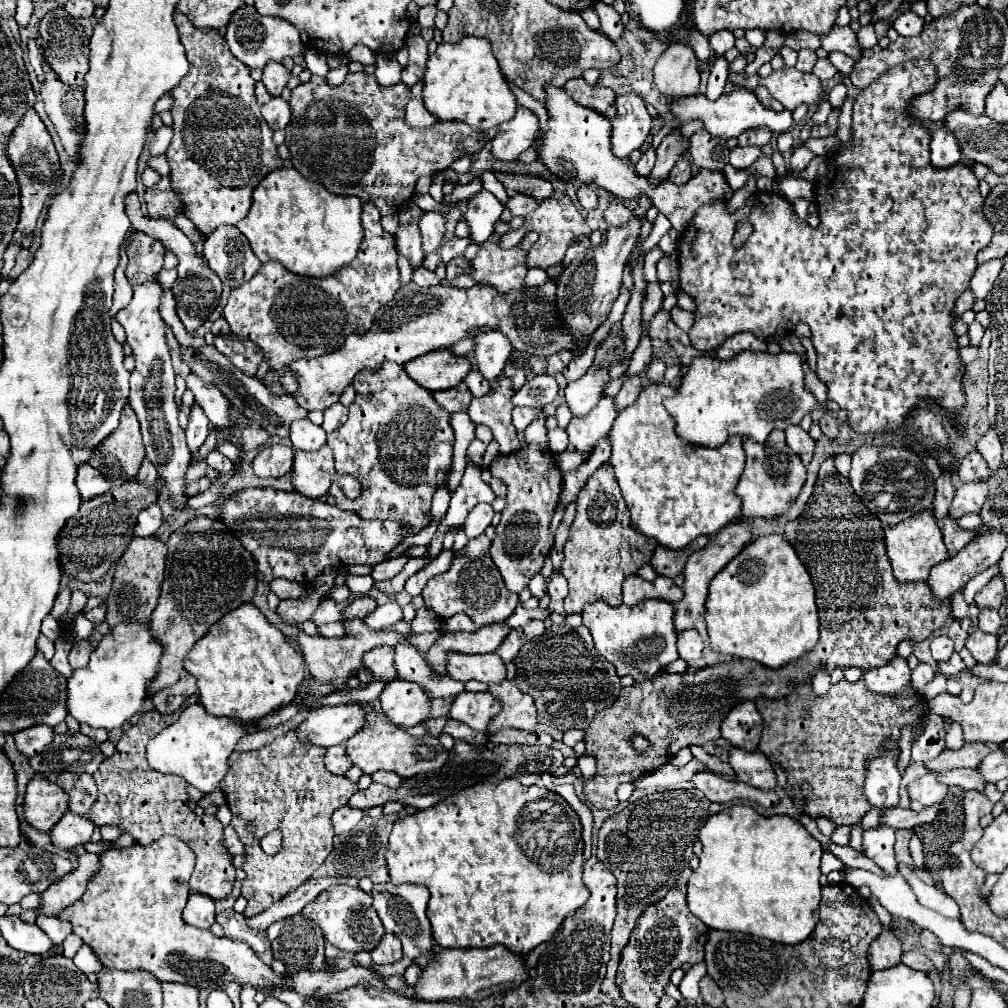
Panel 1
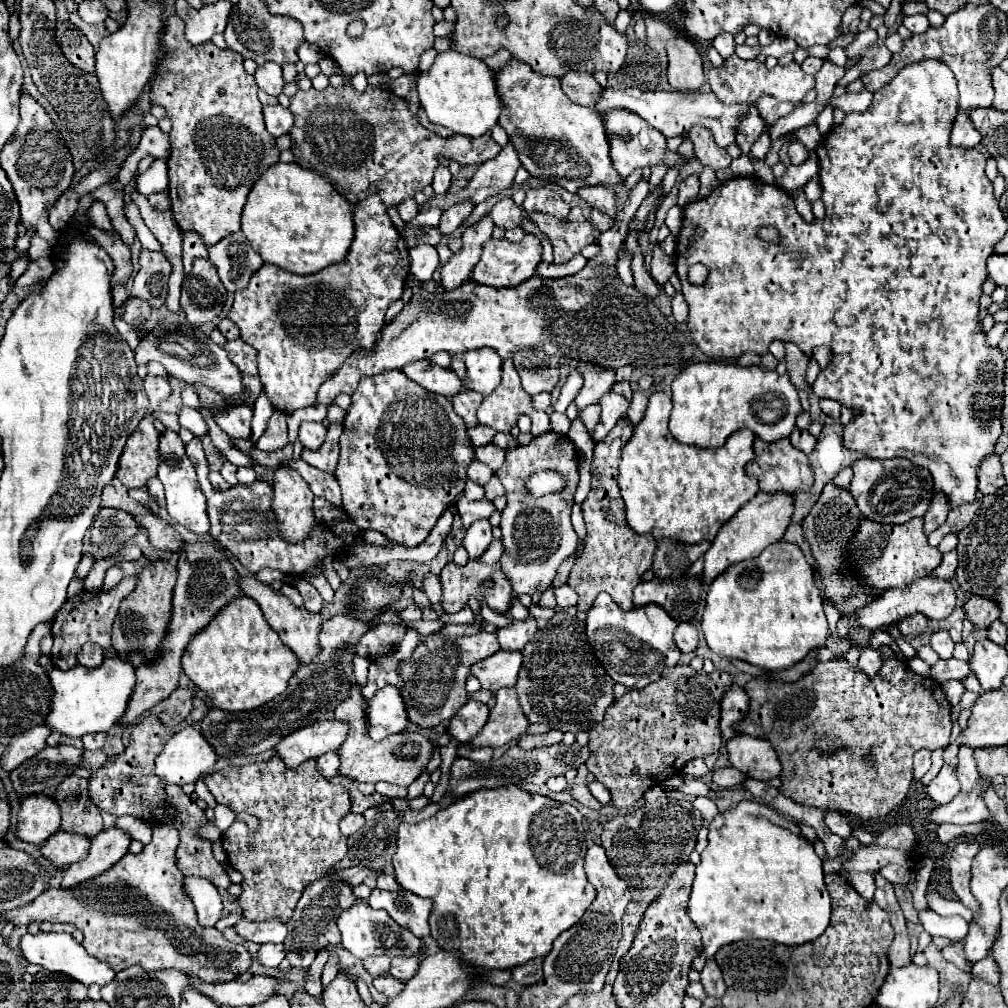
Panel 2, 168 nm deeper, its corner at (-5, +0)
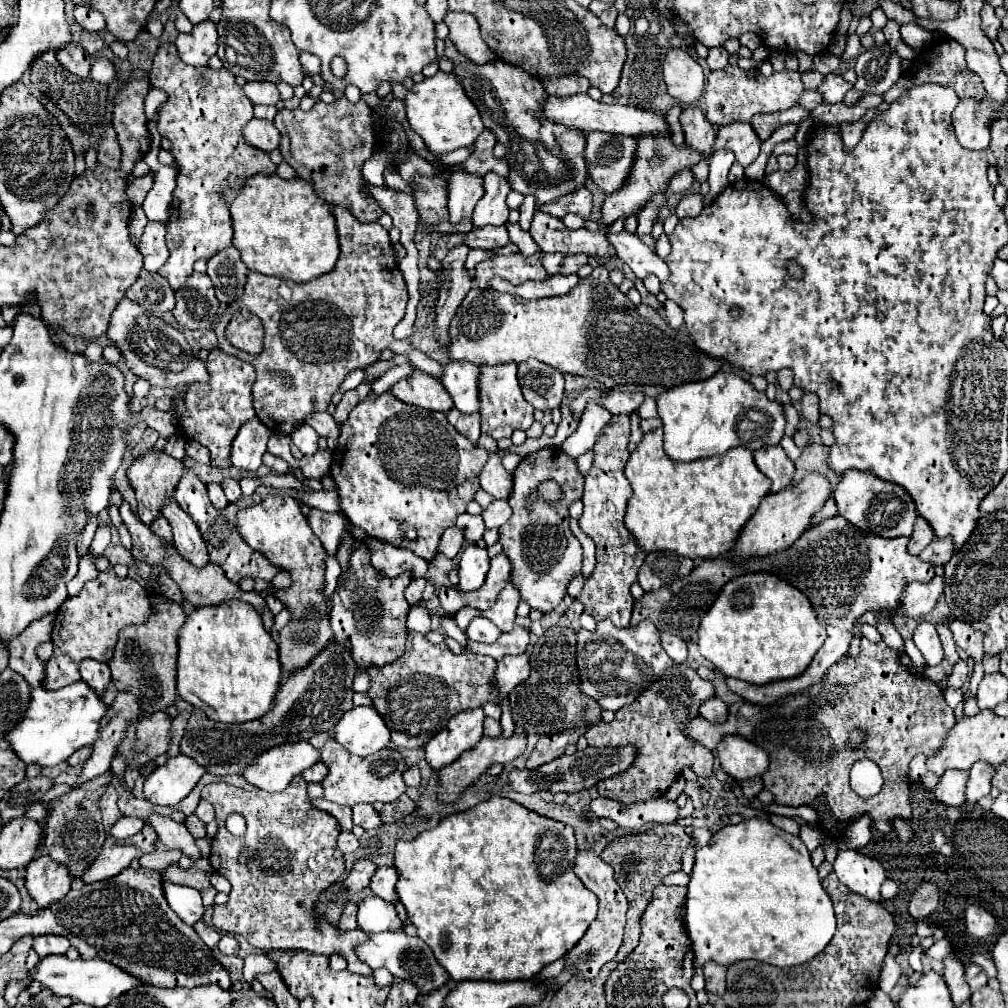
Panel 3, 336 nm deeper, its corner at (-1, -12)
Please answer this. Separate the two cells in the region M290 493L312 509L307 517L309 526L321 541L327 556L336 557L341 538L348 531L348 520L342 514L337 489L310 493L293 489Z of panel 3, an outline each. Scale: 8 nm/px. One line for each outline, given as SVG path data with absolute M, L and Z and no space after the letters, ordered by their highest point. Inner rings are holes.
M296 489L290 491L290 493L296 498L305 503L309 508L320 509L322 512L339 512L342 514L341 501L339 500L339 495L337 489L331 490L329 492L313 491L310 493L303 493Z
M314 507L307 517L307 521L321 541L327 556L336 557L341 538L348 531L348 520L345 515L339 514L339 512L322 512Z

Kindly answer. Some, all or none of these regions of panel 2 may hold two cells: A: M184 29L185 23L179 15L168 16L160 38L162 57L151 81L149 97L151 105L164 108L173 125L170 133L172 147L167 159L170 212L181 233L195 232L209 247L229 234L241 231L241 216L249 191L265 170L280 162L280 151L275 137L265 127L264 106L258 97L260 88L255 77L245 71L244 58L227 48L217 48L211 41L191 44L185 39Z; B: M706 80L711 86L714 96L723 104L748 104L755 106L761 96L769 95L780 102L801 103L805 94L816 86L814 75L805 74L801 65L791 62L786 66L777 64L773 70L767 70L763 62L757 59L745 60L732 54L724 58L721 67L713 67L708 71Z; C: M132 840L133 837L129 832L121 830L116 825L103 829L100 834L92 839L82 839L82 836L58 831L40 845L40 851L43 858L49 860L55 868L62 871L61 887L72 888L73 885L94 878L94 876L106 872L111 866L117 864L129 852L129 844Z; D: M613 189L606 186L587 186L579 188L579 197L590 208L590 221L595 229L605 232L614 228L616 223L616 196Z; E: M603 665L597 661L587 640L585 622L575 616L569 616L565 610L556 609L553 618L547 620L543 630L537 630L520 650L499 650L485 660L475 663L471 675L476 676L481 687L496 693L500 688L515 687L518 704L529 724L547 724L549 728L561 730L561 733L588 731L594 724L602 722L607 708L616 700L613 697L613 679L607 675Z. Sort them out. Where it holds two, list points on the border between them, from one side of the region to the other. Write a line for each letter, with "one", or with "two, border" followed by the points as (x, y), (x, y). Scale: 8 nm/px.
A: one
B: one
C: two, border (90, 839), (86, 855), (82, 859), (71, 863), (62, 871)
D: two, border (590, 208), (595, 207), (599, 211), (606, 212), (615, 217)
E: two, border (522, 651), (521, 664), (515, 686)

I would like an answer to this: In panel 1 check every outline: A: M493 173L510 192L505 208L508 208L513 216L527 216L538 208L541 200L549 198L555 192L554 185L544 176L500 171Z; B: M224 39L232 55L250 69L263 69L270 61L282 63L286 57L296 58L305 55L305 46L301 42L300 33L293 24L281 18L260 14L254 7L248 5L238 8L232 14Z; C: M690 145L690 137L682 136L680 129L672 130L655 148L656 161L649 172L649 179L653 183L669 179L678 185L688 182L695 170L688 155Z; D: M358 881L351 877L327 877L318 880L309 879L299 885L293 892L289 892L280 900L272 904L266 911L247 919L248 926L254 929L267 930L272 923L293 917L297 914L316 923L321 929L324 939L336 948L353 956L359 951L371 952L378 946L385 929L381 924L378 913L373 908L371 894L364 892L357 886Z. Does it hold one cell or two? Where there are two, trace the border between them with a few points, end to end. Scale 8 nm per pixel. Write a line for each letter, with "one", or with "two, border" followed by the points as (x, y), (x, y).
A: two, border (510, 193), (512, 191), (527, 193), (540, 200)
B: one
C: two, border (687, 154), (682, 155), (673, 164), (668, 173), (669, 178)
D: two, border (356, 885), (333, 883), (309, 901), (298, 913)

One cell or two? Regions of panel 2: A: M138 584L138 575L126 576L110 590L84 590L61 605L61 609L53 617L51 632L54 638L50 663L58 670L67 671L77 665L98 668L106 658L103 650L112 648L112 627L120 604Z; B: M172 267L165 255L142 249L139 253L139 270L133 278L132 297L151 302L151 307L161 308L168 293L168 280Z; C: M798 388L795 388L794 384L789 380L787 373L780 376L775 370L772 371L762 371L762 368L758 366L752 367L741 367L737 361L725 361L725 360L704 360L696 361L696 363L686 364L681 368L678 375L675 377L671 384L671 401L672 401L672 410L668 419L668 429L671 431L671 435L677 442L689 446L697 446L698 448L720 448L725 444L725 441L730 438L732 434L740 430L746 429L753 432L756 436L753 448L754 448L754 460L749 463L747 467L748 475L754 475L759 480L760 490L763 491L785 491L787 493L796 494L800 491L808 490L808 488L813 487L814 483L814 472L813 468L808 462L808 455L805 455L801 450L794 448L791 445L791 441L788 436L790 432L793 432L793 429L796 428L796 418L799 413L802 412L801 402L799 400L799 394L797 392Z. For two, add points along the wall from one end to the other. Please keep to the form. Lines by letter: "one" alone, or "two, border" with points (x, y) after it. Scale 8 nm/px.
A: two, border (104, 649), (92, 641), (86, 642), (76, 653), (78, 664)
B: one
C: two, border (756, 437), (766, 442), (776, 441), (784, 437), (787, 438)

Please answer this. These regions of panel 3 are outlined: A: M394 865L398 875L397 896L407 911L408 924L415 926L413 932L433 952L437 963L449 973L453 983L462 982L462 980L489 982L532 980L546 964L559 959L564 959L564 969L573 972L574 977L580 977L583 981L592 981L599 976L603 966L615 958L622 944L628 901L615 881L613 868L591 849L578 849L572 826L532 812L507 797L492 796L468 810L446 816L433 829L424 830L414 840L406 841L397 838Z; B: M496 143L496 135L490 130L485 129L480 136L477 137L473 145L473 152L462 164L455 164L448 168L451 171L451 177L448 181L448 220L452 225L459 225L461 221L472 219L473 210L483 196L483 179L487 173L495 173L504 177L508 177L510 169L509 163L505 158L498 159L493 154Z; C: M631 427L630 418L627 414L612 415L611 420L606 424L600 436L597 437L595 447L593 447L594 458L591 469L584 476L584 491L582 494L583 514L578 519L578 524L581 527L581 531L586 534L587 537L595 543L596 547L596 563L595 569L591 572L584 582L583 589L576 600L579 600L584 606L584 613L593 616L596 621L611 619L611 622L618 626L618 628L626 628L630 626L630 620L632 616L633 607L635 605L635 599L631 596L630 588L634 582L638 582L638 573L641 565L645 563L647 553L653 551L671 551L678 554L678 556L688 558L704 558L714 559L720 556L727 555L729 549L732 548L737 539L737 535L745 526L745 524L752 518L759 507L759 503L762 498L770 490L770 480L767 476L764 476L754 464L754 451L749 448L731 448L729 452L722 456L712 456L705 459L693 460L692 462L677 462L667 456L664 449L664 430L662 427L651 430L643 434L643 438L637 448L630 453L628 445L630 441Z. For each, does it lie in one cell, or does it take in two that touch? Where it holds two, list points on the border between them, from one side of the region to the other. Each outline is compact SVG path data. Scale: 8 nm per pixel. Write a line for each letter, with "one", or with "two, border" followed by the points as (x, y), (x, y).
A: two, border (578, 849), (573, 871), (596, 897), (597, 912), (578, 942), (565, 953), (564, 958)
B: two, border (451, 172), (453, 170), (460, 170), (481, 177)
C: two, border (630, 453), (623, 468), (631, 488), (623, 523), (635, 543), (646, 553)

